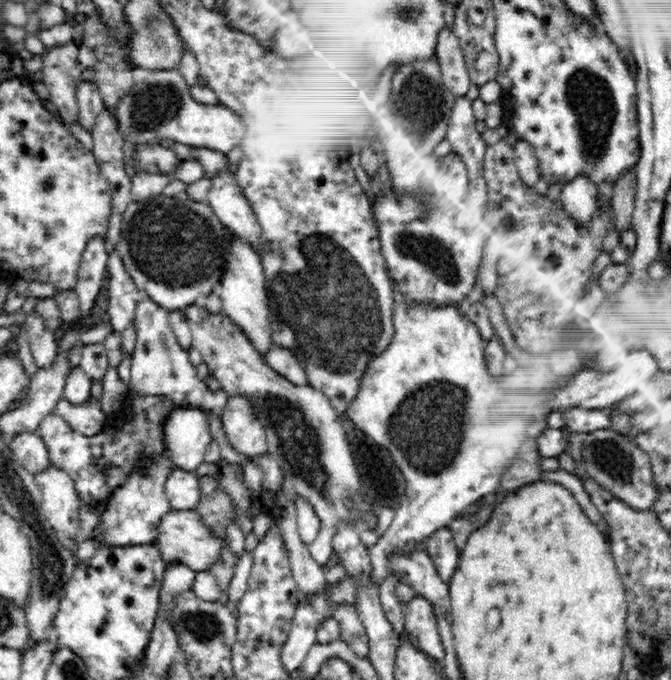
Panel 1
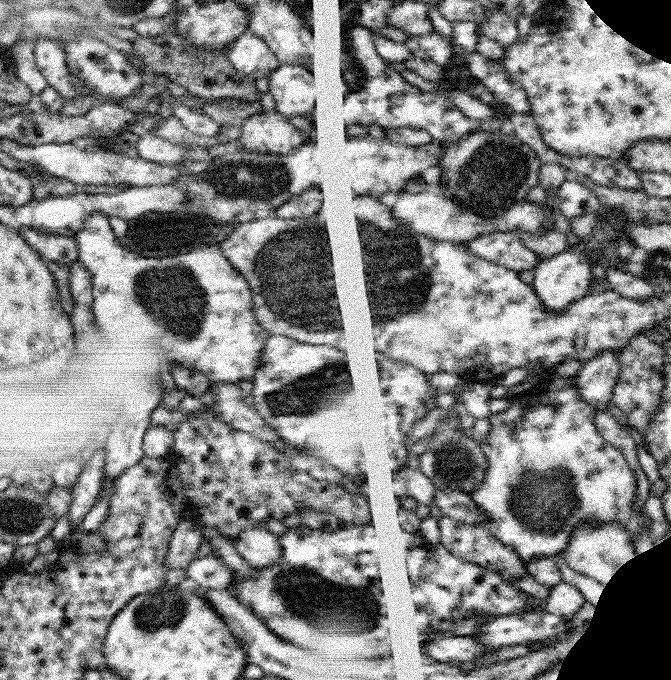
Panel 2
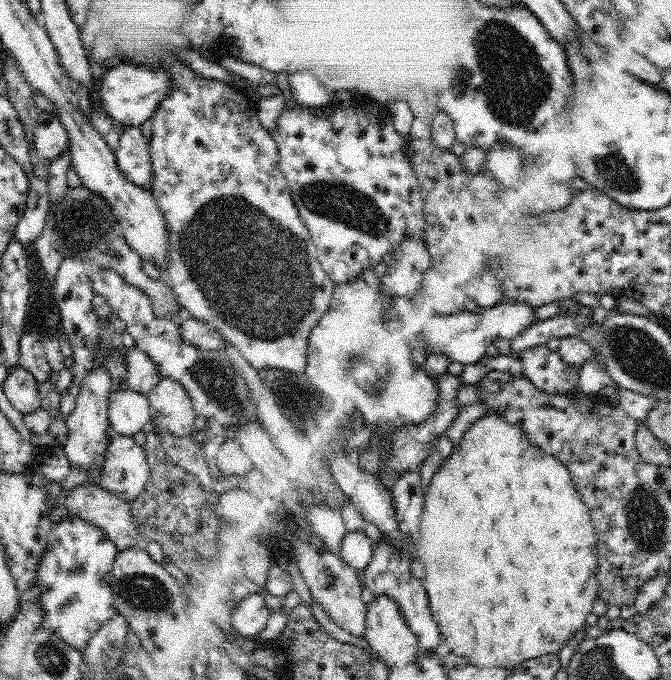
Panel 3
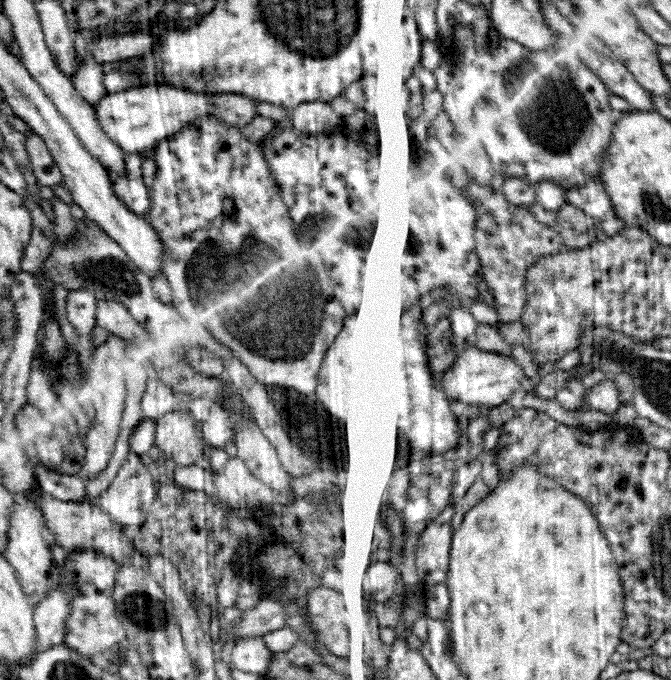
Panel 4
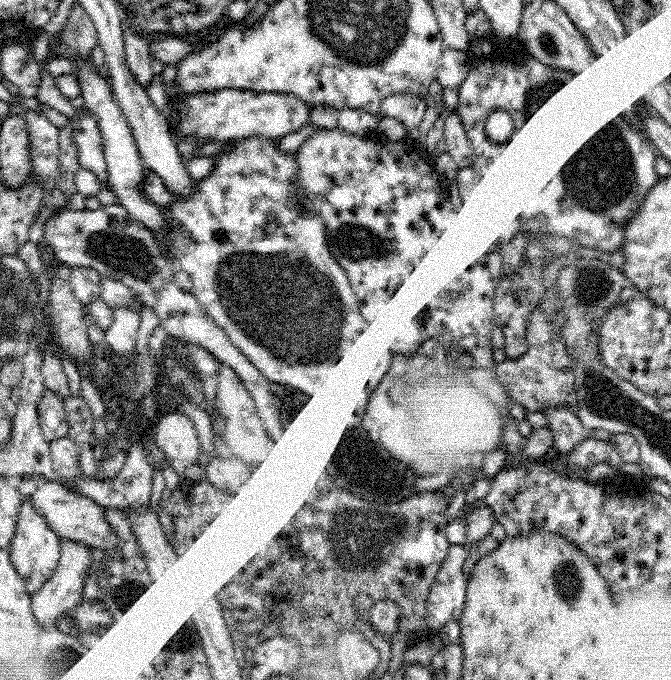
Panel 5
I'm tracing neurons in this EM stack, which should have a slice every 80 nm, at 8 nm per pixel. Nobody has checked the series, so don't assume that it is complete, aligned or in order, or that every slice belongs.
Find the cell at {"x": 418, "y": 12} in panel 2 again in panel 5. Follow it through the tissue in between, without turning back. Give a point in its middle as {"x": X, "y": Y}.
{"x": 52, "y": 417}

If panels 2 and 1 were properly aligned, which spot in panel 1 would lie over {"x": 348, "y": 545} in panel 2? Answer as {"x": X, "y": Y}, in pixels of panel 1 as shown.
{"x": 533, "y": 139}

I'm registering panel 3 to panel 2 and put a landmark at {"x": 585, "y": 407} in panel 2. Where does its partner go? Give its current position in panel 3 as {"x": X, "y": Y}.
{"x": 211, "y": 1}

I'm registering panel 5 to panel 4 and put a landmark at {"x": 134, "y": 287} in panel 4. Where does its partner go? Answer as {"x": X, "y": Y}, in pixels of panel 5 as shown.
{"x": 152, "y": 273}

